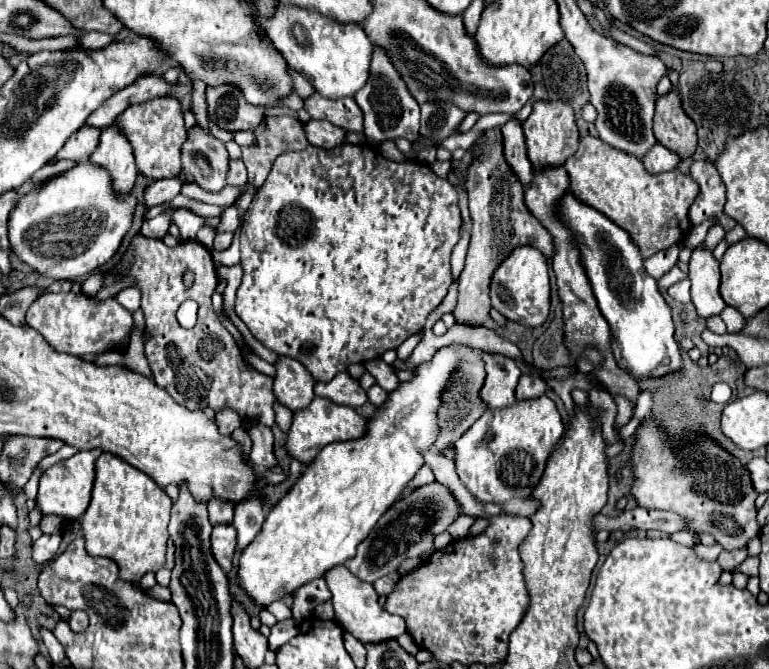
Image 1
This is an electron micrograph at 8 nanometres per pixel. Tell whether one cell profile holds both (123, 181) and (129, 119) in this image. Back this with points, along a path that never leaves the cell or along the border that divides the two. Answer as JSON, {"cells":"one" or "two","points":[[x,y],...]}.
{"cells":"two","points":[[113,125],[119,127],[123,135],[126,135],[127,139],[130,140],[131,147],[134,147],[135,165],[138,167],[139,173]]}

